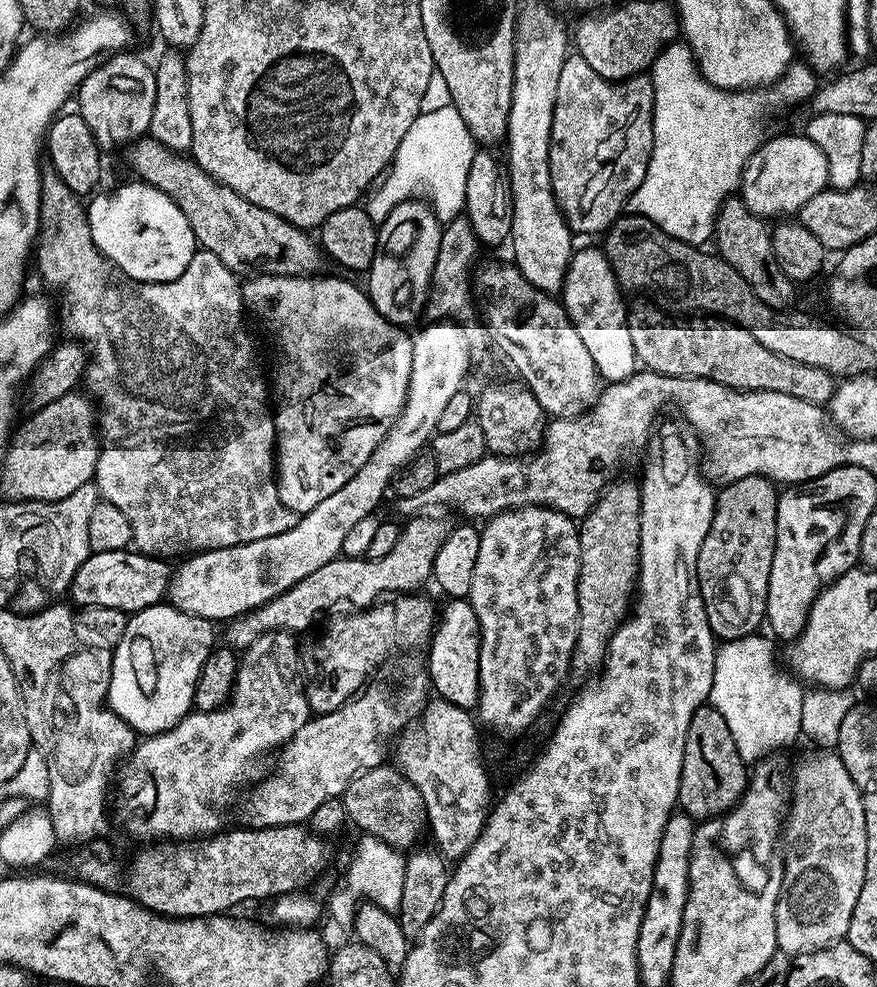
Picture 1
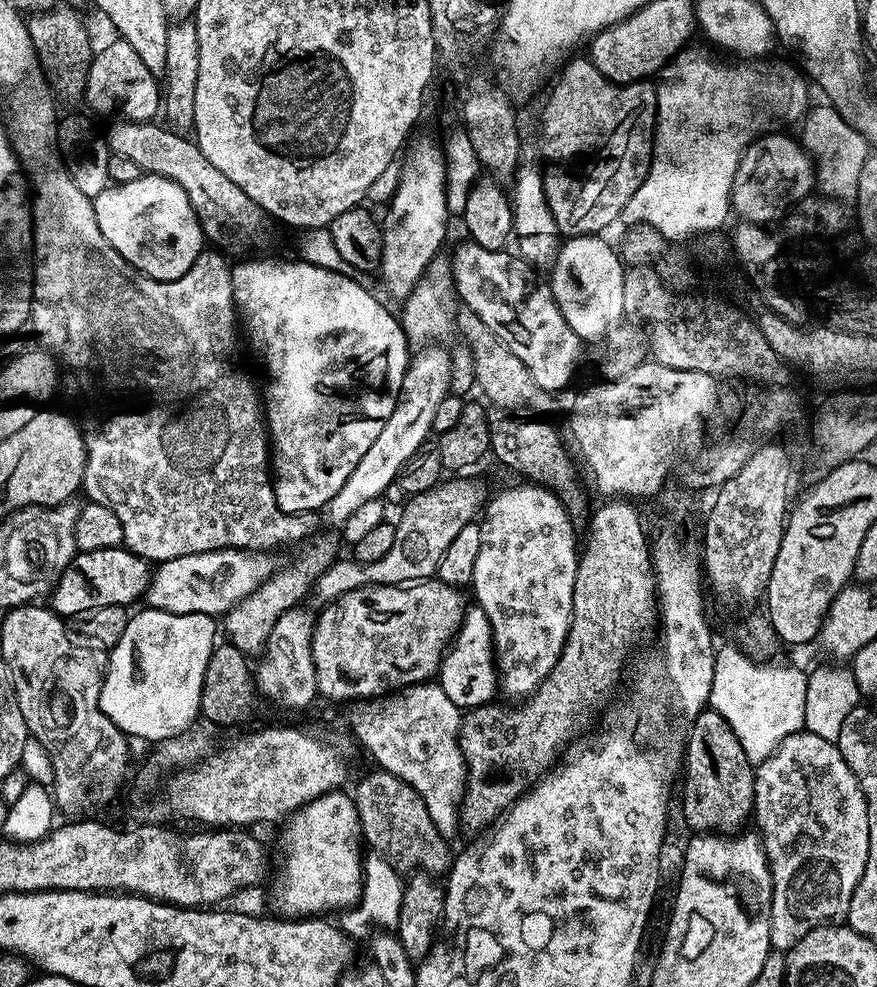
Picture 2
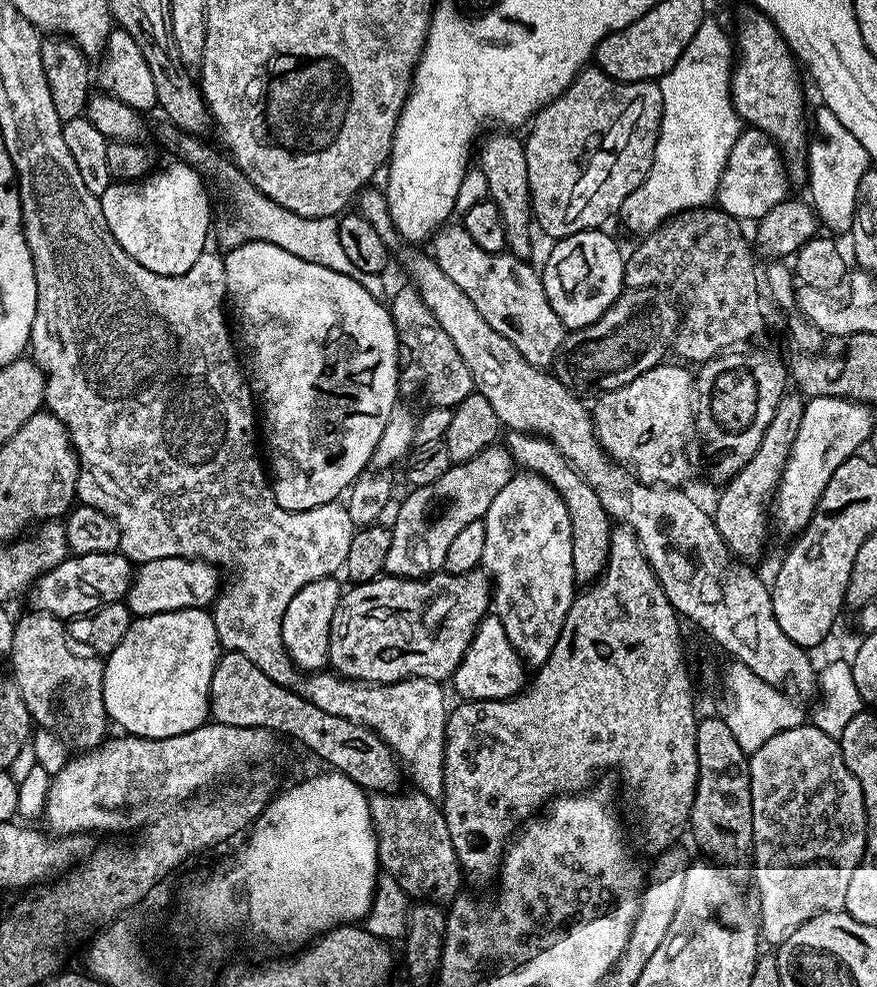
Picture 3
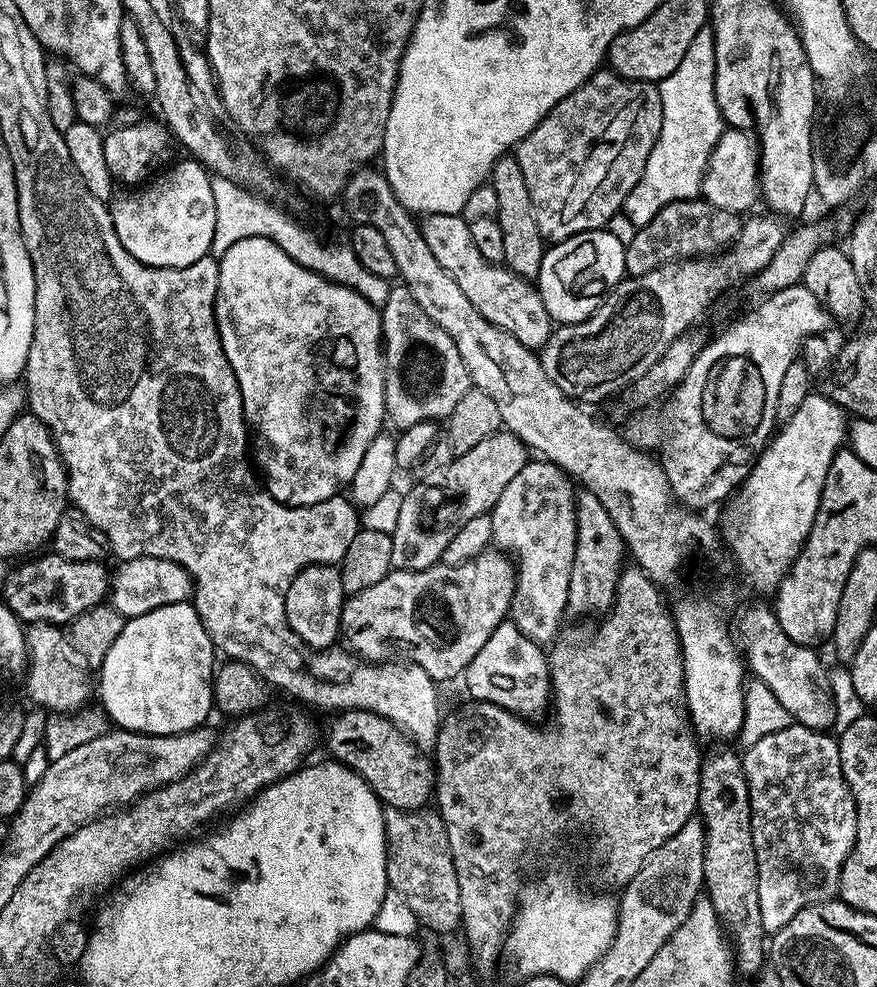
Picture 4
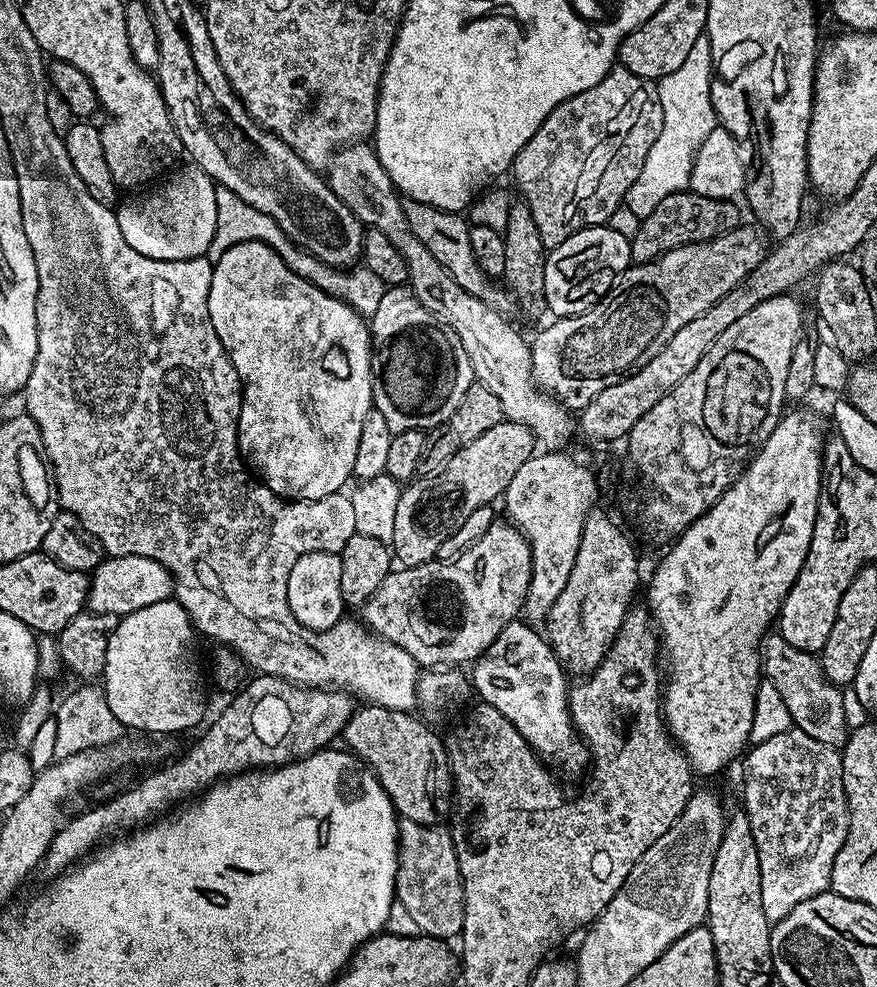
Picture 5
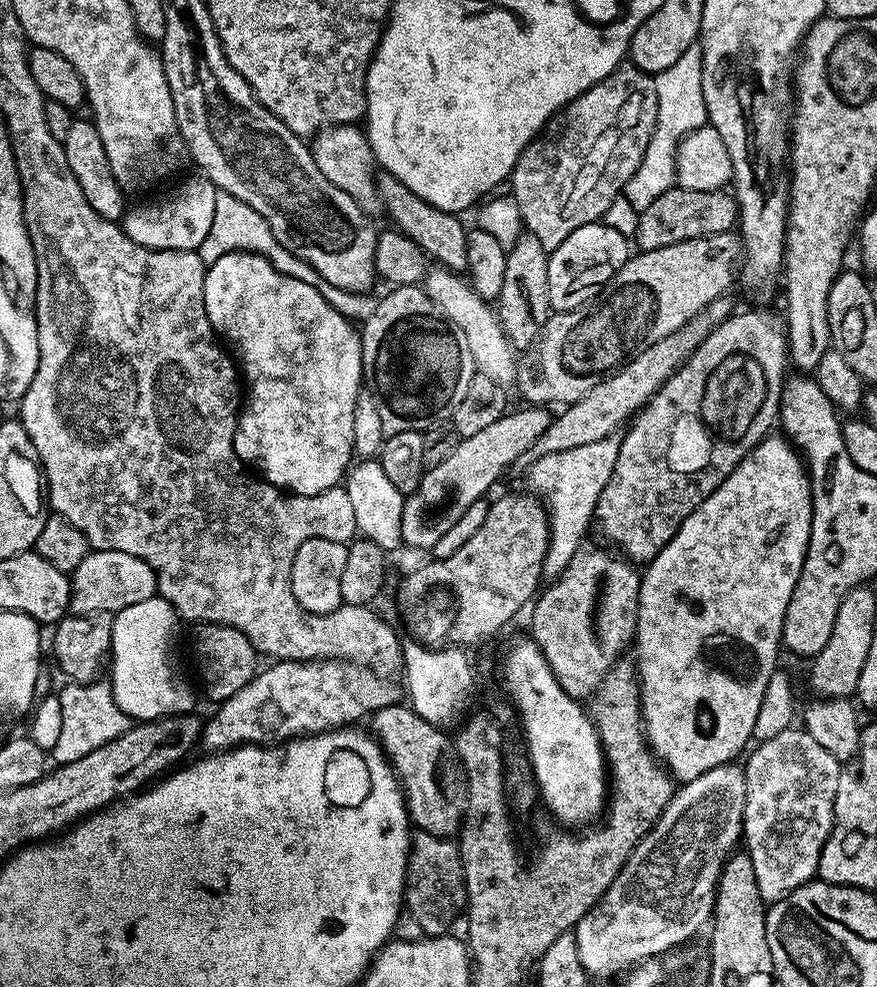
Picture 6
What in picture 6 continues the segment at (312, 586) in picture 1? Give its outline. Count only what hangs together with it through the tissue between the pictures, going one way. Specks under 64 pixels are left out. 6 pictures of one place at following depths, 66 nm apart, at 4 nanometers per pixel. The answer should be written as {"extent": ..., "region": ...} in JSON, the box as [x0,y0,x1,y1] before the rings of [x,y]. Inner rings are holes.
{"extent":[401,406,553,550],"region":[[[524,406],[521,412],[505,411],[498,422],[486,426],[478,434],[461,439],[459,446],[438,466],[425,471],[418,490],[407,493],[401,518],[401,538],[412,548],[430,550],[466,514],[474,502],[485,499],[488,491],[507,473],[511,464],[520,454],[538,441],[553,419],[553,413],[544,406]],[[550,412],[550,413],[548,413]]]}

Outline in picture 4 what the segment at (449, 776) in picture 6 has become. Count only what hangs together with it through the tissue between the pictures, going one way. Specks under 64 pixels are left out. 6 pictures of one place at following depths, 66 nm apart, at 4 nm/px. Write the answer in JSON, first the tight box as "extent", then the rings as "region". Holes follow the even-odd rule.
{"extent":[328,708,436,812],"region":[[[357,708],[341,711],[328,728],[328,752],[337,764],[354,770],[376,791],[381,805],[414,812],[433,799],[436,769],[423,760],[415,744],[391,723]],[[420,755],[420,756],[419,756]]]}

